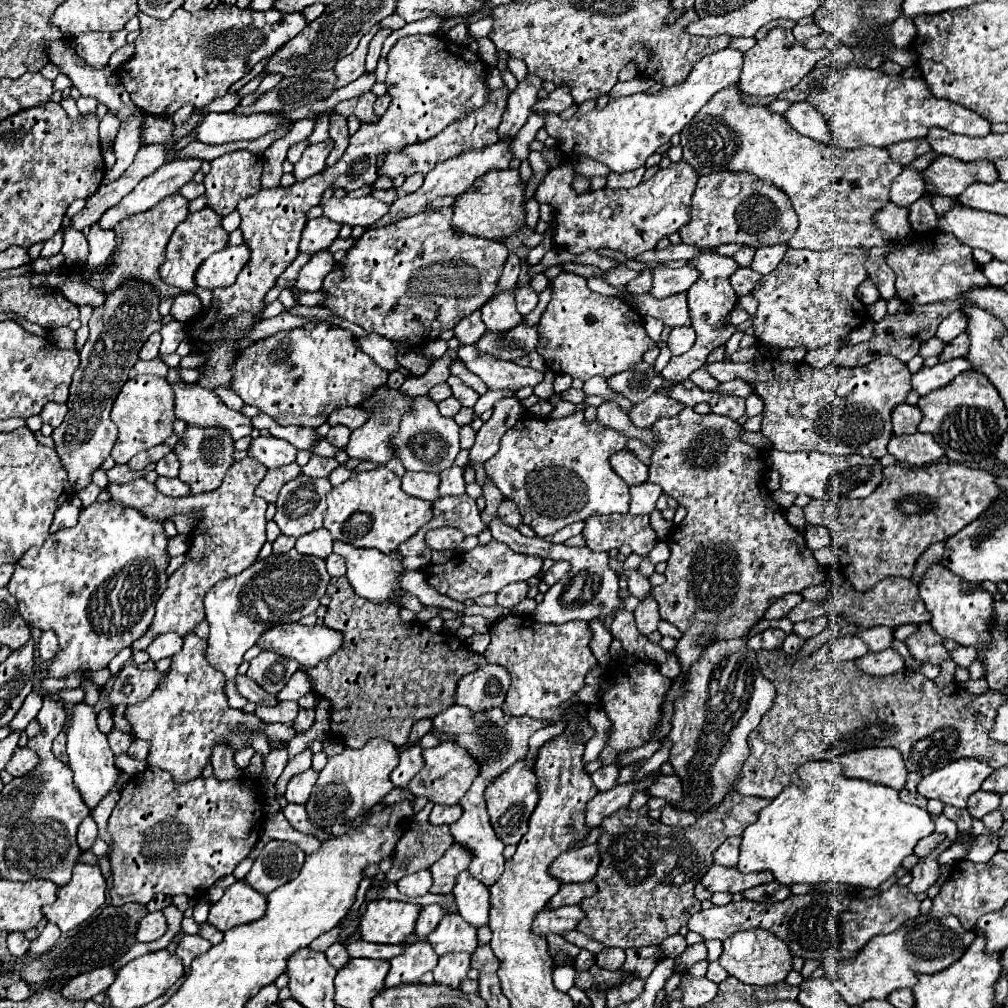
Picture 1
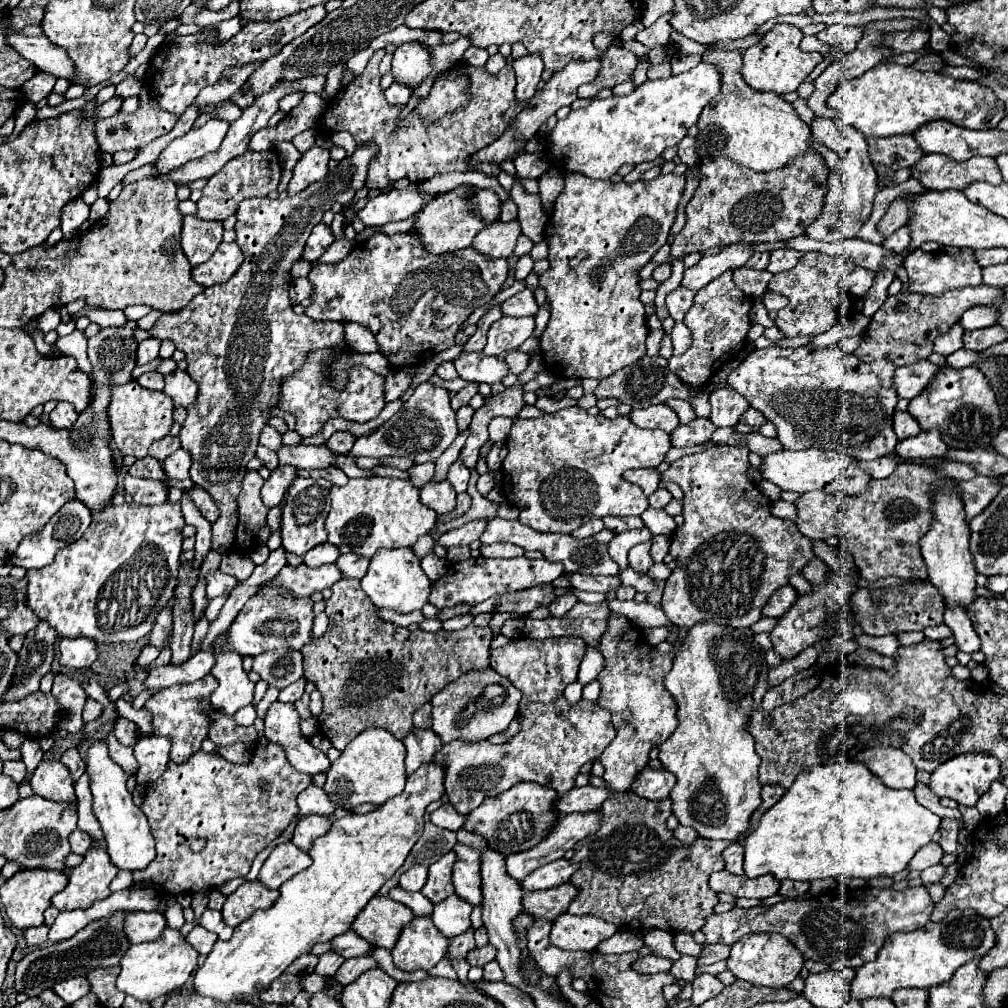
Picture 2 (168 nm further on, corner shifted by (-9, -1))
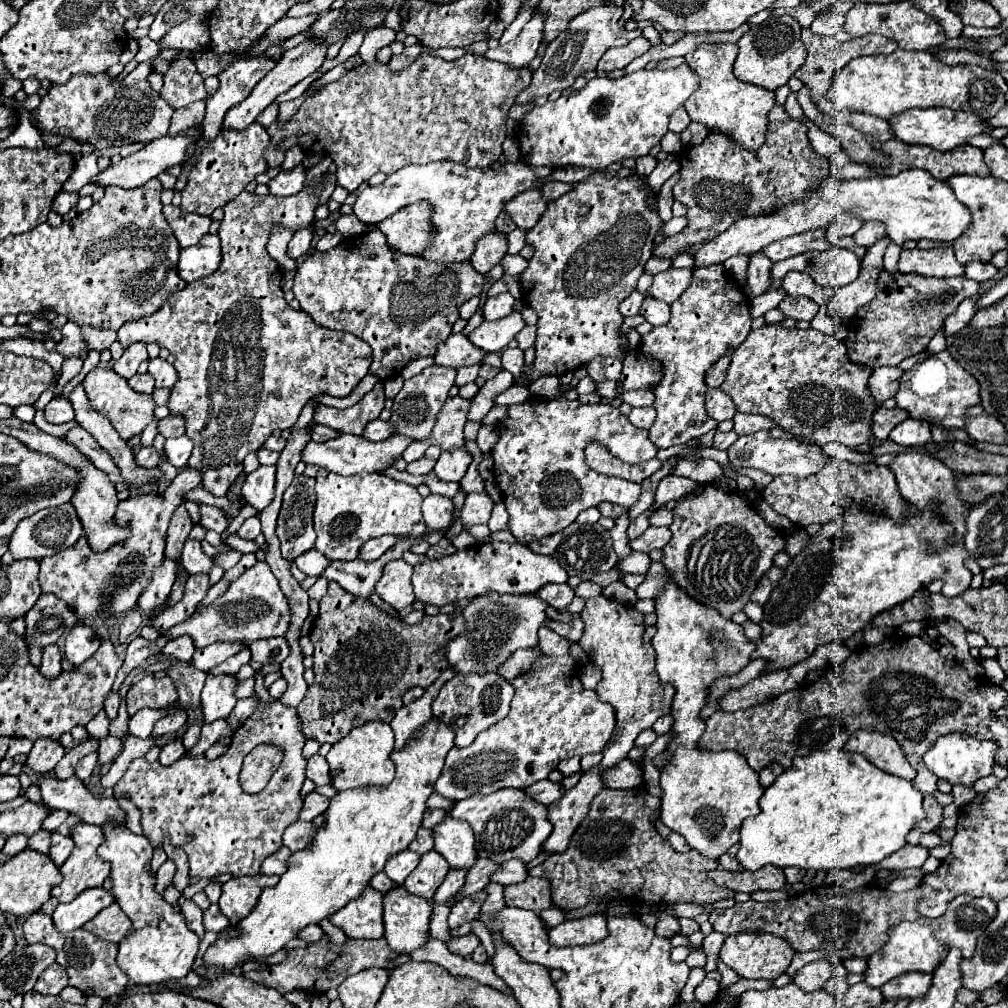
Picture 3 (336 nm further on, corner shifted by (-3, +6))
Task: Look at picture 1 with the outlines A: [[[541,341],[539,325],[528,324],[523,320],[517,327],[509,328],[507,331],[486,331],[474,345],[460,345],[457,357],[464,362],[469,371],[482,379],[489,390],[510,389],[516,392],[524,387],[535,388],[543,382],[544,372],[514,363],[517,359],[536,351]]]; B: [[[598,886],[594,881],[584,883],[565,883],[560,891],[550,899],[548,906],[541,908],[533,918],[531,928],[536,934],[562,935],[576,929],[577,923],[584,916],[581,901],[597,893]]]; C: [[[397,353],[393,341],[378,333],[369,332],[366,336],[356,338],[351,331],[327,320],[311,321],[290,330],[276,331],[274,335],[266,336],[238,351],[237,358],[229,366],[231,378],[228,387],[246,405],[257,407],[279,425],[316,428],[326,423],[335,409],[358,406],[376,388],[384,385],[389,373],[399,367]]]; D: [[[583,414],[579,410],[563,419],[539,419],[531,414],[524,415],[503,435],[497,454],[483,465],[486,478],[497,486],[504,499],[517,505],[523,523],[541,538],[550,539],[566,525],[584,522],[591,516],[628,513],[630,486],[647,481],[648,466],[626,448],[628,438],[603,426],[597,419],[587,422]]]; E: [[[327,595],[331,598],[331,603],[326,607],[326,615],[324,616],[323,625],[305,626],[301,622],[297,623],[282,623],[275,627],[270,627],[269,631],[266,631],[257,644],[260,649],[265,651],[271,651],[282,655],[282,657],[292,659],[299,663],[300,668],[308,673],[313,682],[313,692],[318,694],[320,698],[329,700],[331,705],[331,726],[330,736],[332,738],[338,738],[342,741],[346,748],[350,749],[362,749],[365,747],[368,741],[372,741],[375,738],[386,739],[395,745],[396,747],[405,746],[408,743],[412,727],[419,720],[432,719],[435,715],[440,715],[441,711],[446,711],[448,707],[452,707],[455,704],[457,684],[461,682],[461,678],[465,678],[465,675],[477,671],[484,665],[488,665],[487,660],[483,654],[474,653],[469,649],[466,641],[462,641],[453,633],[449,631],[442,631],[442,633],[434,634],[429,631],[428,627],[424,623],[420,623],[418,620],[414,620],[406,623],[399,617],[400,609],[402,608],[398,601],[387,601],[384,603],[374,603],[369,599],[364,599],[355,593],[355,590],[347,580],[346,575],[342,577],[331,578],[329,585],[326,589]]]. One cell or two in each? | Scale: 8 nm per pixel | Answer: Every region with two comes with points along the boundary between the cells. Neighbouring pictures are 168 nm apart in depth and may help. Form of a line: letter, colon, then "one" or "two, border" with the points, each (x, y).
A: two, border (473, 346), (478, 352), (490, 354), (495, 358), (513, 361)
B: two, border (548, 906), (555, 908), (574, 904), (579, 906)
C: two, border (357, 338), (356, 344), (389, 372)
D: two, border (626, 448), (618, 450), (608, 462), (612, 470), (629, 486)
E: two, border (324, 624), (342, 632), (343, 645), (335, 654), (317, 666), (300, 666)

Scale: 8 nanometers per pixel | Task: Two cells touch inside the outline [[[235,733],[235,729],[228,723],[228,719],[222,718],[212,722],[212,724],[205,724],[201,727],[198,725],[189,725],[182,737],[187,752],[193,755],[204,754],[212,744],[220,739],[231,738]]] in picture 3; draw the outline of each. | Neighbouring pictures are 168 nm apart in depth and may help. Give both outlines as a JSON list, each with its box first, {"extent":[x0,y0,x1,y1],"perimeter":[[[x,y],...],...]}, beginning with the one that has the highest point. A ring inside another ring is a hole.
[{"extent":[189,718,235,755],"perimeter":[[[226,718],[214,721],[212,724],[204,723],[201,726],[200,741],[189,753],[193,755],[204,754],[216,741],[231,738],[233,733],[235,733],[235,729],[232,728]]]},{"extent":[182,725,201,752],"perimeter":[[[189,725],[188,729],[186,729],[186,733],[184,733],[182,737],[182,742],[184,744],[187,752],[190,752],[194,748],[198,741],[200,741],[201,727],[198,725]]]}]

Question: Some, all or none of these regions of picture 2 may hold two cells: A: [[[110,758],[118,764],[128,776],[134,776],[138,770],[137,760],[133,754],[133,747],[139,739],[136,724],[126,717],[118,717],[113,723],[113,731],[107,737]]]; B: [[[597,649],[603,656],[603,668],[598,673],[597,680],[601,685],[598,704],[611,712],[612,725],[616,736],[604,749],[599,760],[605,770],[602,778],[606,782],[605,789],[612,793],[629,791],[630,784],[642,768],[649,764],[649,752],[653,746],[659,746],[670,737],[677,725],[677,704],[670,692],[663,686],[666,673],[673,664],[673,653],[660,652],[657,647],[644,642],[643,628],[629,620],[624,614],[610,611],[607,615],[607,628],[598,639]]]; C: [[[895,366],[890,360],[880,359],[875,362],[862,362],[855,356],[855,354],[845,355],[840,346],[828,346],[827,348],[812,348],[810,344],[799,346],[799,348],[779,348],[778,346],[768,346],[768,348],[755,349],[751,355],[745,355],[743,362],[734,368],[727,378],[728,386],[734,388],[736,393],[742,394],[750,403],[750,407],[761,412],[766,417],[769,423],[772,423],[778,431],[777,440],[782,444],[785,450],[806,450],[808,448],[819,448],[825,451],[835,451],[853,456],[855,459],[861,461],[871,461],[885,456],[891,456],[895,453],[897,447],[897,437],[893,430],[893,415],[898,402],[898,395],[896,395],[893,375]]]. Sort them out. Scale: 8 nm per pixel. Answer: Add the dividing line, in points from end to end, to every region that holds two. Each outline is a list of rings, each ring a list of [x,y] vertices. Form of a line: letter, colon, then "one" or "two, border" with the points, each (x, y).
A: two, border (112, 732), (112, 735), (121, 744), (132, 747)
B: one
C: one

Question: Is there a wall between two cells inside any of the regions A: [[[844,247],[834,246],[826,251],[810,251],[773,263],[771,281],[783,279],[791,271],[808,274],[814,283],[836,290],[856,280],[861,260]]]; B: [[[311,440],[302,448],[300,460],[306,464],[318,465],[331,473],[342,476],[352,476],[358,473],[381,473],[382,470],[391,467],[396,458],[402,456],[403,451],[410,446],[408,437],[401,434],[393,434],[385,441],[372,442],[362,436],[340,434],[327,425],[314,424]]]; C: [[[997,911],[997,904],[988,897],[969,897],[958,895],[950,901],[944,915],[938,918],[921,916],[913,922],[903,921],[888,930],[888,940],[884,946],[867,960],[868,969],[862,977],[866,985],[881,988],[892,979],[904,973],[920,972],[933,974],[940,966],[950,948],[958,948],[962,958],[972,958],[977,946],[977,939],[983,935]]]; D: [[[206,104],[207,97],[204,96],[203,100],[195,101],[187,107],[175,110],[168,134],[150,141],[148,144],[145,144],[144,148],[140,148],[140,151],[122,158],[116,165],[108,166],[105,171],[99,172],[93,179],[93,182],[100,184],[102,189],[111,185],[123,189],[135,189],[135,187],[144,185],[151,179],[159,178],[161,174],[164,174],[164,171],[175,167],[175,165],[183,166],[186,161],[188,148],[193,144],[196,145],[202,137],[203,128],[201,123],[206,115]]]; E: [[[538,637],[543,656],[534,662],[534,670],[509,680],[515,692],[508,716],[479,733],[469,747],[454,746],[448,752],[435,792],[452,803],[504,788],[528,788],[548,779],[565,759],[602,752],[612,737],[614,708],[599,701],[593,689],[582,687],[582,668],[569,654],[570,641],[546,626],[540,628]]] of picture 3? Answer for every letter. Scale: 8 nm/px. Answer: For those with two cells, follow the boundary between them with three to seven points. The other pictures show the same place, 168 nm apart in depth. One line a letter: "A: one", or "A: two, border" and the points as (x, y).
A: one
B: two, border (340, 434), (325, 441), (317, 442), (310, 440)
C: one
D: two, border (200, 125), (189, 126), (173, 135), (168, 134)
E: one

